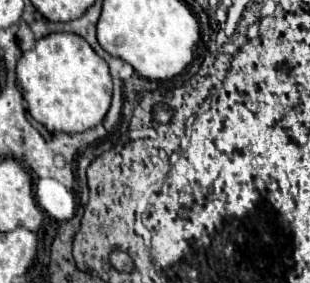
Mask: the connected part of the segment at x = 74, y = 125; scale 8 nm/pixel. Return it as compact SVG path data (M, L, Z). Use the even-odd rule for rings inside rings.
M51 33L35 43L33 49L25 51L17 63L17 85L27 103L29 115L41 123L49 133L83 133L103 123L111 105L111 75L107 63L89 47L85 39L73 33Z

